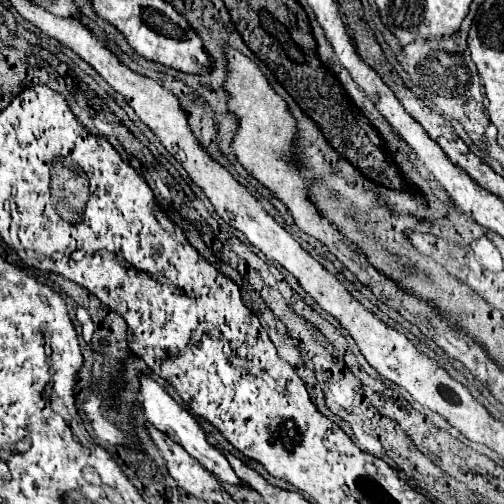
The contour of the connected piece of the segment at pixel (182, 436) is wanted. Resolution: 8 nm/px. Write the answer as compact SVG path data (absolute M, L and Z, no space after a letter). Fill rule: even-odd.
M138 372L138 380L140 380L140 398L142 398L142 408L144 408L144 416L148 418L148 422L158 428L160 432L164 432L166 436L170 436L176 444L180 444L186 452L190 452L192 458L196 458L206 470L210 470L212 474L216 474L220 480L230 482L230 484L242 484L240 478L232 472L232 466L228 464L228 460L224 460L224 456L220 456L220 452L216 452L216 448L212 448L212 444L208 444L204 430L200 428L200 424L196 422L196 418L192 414L188 414L178 402L174 402L148 374Z

